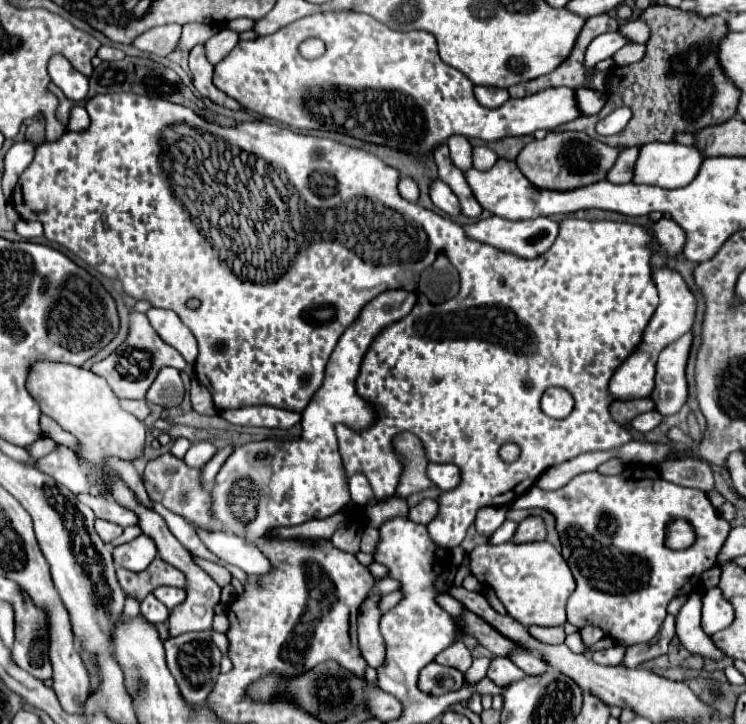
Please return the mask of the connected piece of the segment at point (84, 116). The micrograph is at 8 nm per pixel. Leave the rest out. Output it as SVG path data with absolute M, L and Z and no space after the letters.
M74 105L72 113L70 113L70 123L68 129L70 131L86 131L90 125L90 115L82 105Z

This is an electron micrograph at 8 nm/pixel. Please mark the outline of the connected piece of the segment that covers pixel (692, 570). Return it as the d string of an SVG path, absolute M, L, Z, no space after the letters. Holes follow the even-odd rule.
M628 465L624 473L616 477L604 477L598 471L582 473L556 491L542 491L538 487L532 487L524 495L520 495L512 507L546 509L556 519L562 557L566 559L576 579L576 589L566 605L568 623L576 625L578 629L596 625L604 629L610 639L620 641L624 647L636 645L640 641L650 641L658 633L666 617L668 603L680 593L694 591L688 589L694 583L698 589L700 575L706 569L714 567L718 551L722 549L730 533L730 523L718 515L706 493L702 493L700 489L686 489L674 483L666 483L654 467L644 465ZM678 517L688 519L694 525L696 543L682 551L668 551L668 547L664 545L664 527L670 519Z

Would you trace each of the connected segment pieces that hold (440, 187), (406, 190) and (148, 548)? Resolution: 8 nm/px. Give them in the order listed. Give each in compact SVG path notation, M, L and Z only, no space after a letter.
M438 179L438 181L434 181L432 183L432 189L430 189L430 197L432 197L432 201L434 201L434 205L438 207L438 209L442 209L444 213L448 213L448 215L452 215L452 217L456 217L456 215L460 215L460 205L458 205L458 197Z
M404 177L404 179L400 181L398 191L400 191L400 195L402 195L404 199L408 199L408 201L412 201L412 203L418 201L418 197L420 197L420 189L418 189L416 181L410 179L410 177Z
M140 535L132 539L130 543L118 545L114 549L114 561L116 565L128 569L128 571L144 571L154 559L156 559L156 545L150 537Z

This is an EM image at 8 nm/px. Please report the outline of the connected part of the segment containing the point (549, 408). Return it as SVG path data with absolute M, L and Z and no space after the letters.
M550 387L544 391L540 407L548 417L568 417L574 407L574 399L562 387Z

